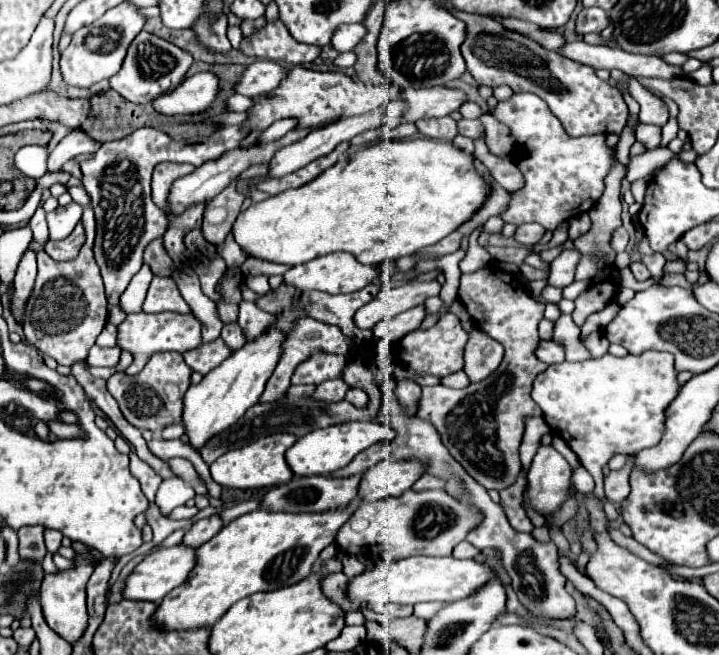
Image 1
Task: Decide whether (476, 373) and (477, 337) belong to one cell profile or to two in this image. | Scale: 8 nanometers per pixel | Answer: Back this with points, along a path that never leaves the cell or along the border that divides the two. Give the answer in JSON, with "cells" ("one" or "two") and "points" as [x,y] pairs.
{"cells":"one","points":[[475,355]]}

